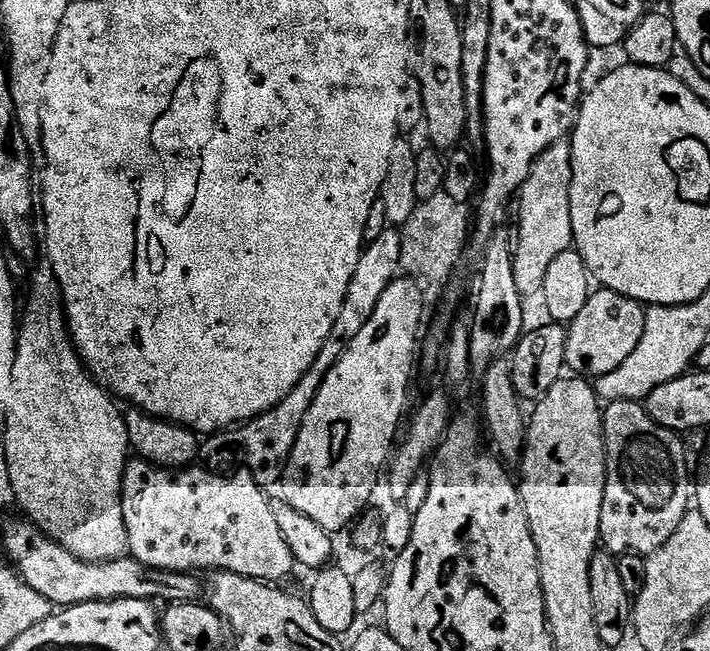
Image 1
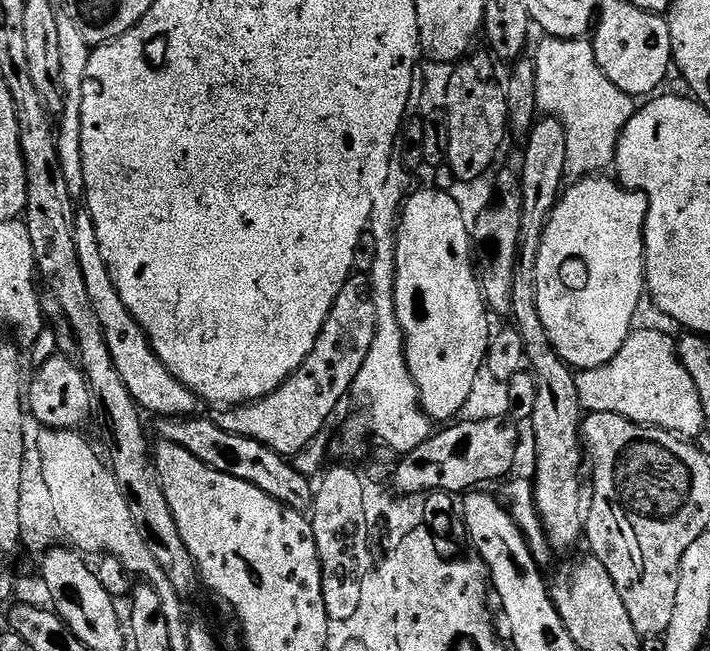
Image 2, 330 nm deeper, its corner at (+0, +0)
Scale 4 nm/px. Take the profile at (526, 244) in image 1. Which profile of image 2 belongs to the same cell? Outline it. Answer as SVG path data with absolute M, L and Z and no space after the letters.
M541 39L540 49L534 53L536 62L536 106L545 117L558 120L565 130L567 175L583 178L603 173L613 167L616 159L616 147L620 135L630 122L634 111L633 97L628 96L598 66L598 58L592 49L591 39L558 40Z

